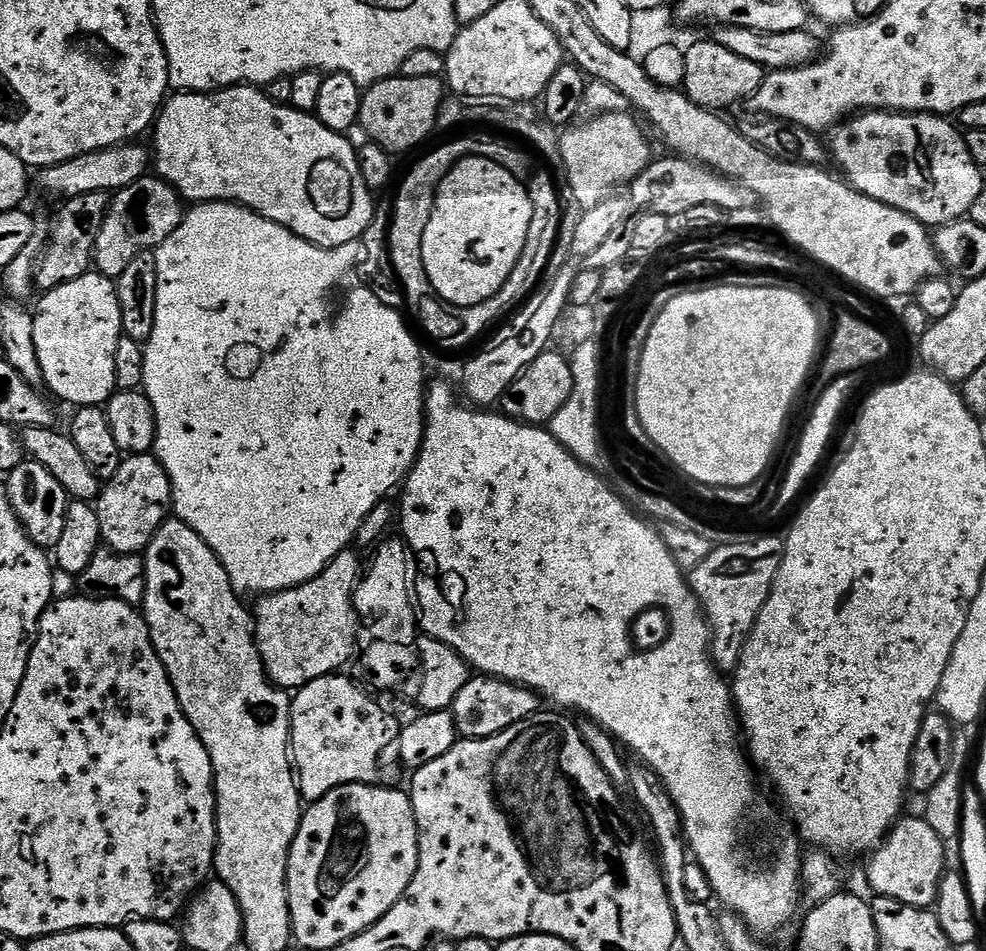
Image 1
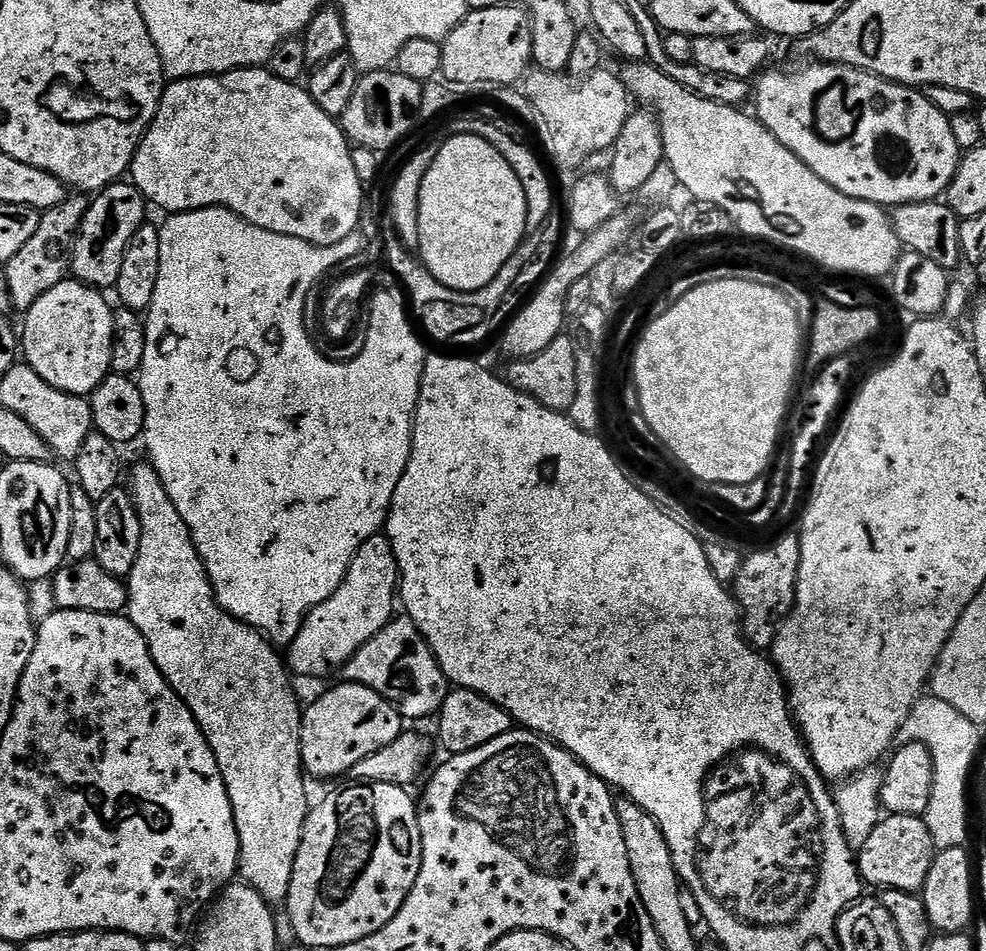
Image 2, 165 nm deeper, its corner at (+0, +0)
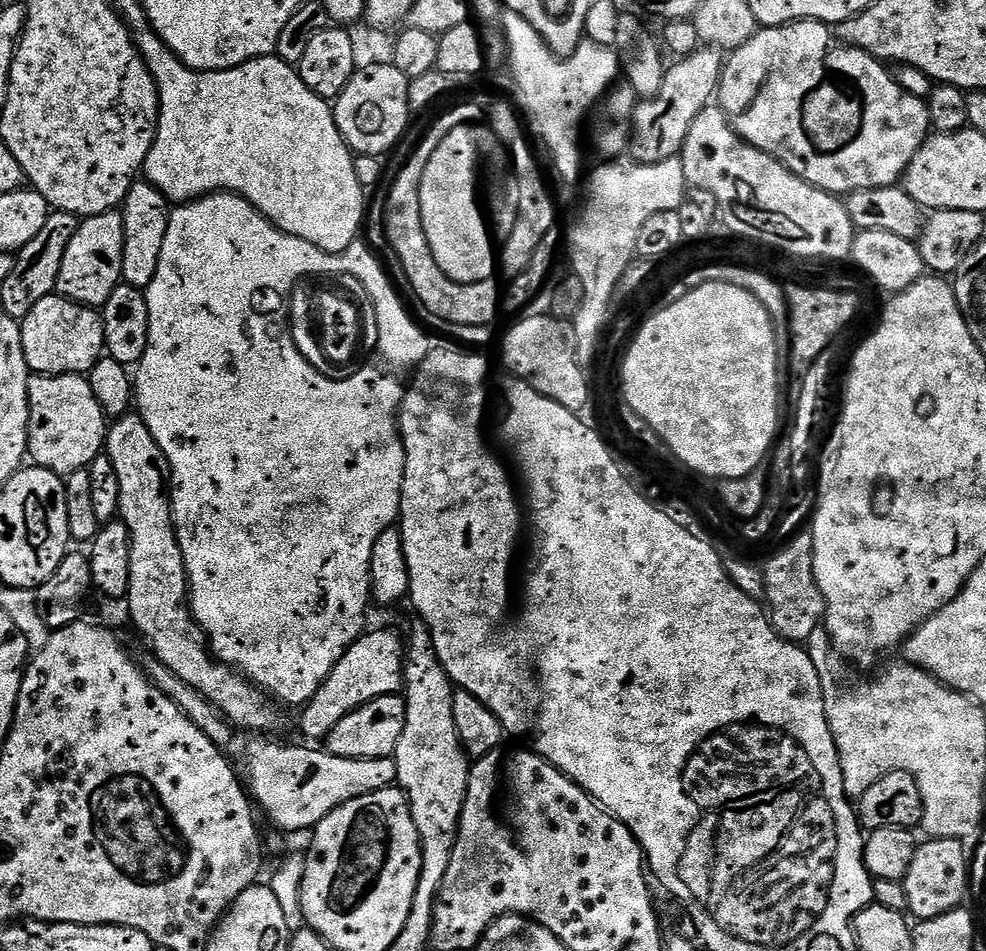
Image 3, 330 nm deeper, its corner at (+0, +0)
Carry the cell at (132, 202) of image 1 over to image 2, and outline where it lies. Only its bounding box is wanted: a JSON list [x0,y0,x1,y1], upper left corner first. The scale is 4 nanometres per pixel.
[71,182,145,290]

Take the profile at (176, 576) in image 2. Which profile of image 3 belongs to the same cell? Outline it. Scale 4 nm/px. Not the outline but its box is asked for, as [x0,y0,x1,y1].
[106,414,277,734]

